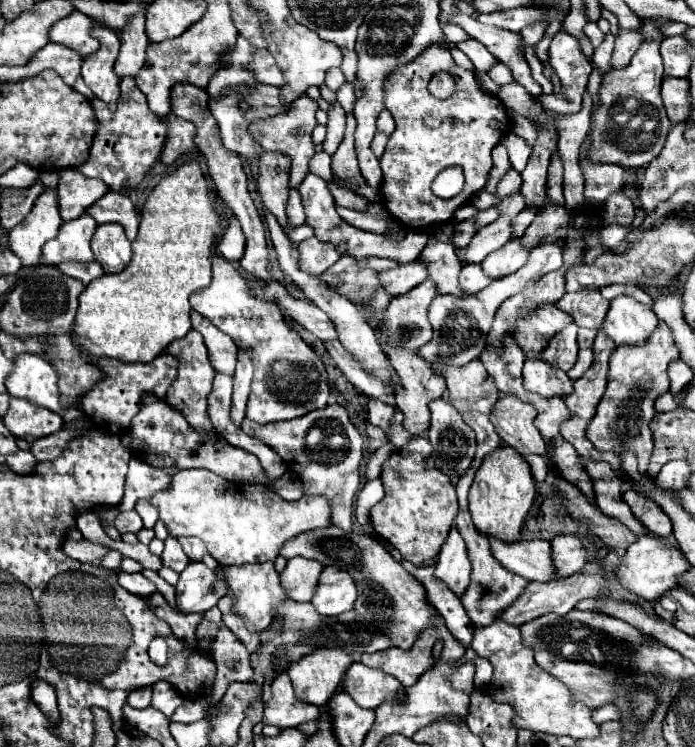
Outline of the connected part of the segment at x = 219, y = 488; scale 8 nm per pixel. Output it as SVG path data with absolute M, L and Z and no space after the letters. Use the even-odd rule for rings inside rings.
M208 469L178 471L170 487L156 493L150 503L158 509L172 537L198 537L220 565L276 561L280 547L296 535L330 525L330 505L324 497L304 495L290 503L266 485L226 481Z

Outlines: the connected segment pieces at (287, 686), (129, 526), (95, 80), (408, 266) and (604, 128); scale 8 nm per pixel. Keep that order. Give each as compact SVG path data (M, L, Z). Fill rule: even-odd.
M284 673L282 677L272 681L272 697L266 703L262 723L288 729L288 727L296 727L306 721L314 721L320 717L320 713L322 713L320 707L300 703L294 697L290 677Z
M122 511L118 513L118 517L114 519L114 527L118 531L140 531L142 529L142 519L136 511Z
M94 23L90 35L100 41L100 49L98 53L84 57L82 77L86 85L92 89L92 93L98 99L102 99L108 105L108 109L114 109L120 97L120 77L114 73L114 63L120 49L120 37L118 33L106 29L106 25L100 23Z
M418 261L404 263L398 269L390 269L390 271L378 275L380 285L386 289L386 293L390 297L410 291L414 285L420 285L426 277L428 277L426 267L422 267L422 263L418 263Z
M644 19L642 21L644 43L634 53L630 65L626 69L608 71L604 75L599 91L600 105L591 114L592 130L589 135L592 141L592 151L590 151L592 161L616 163L616 165L620 165L624 169L638 169L638 167L644 167L646 163L650 163L662 151L666 135L672 129L672 121L668 119L662 97L660 97L660 85L662 85L662 77L664 77L662 57L660 57L660 41L664 39L662 27L666 23L670 23L670 21L668 19Z

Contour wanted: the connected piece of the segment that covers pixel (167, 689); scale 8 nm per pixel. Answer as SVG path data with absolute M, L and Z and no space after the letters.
M158 681L152 685L154 695L152 695L152 707L156 707L158 711L162 711L166 717L170 717L174 713L176 707L182 705L182 695L176 687L172 687L170 683Z

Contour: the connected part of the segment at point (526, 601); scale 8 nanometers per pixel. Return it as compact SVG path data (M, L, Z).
M598 561L594 563L586 563L578 573L564 577L560 581L548 581L548 583L538 583L538 581L530 581L526 585L526 589L522 591L522 595L518 597L518 601L514 601L514 605L510 605L506 611L500 613L500 621L506 621L510 625L522 625L526 621L532 621L536 617L542 617L546 613L556 613L556 615L564 615L570 609L574 609L574 605L582 599L588 597L598 597L602 593L602 589L606 589L606 577L602 573L602 565Z

